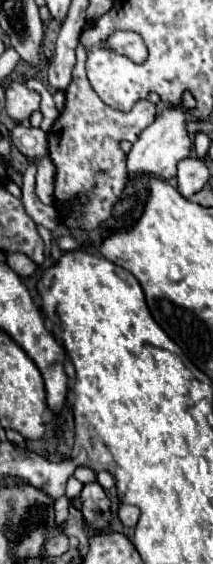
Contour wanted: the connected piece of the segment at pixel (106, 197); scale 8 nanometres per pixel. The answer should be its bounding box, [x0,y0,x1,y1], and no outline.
[48,44,156,230]

